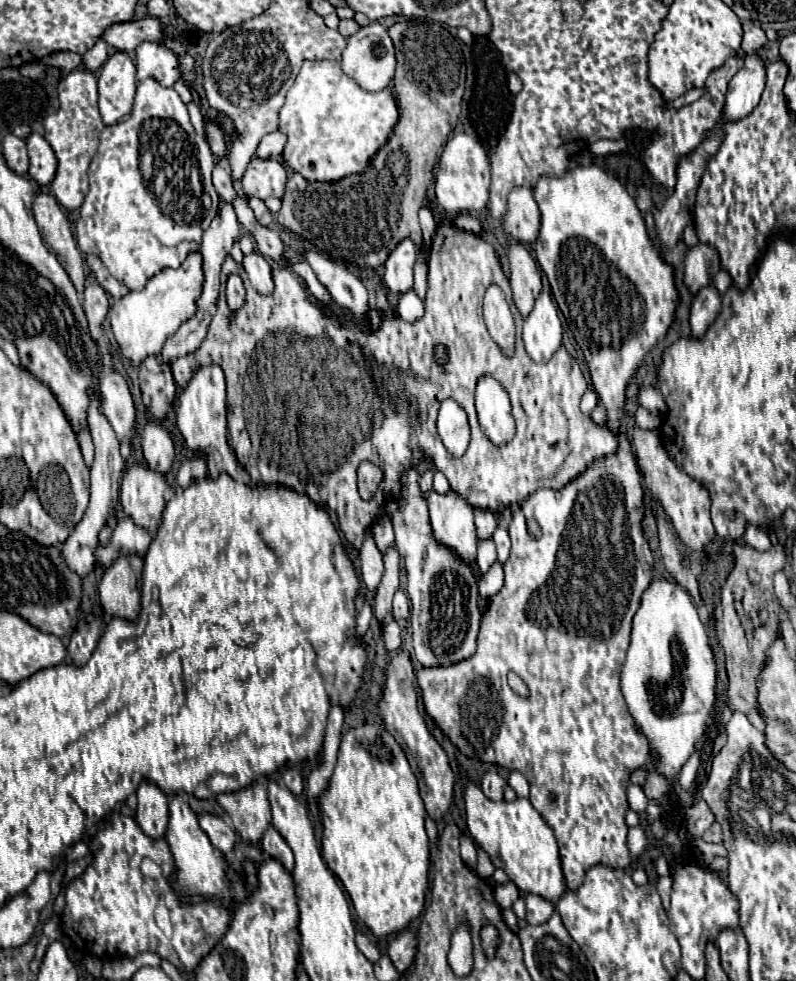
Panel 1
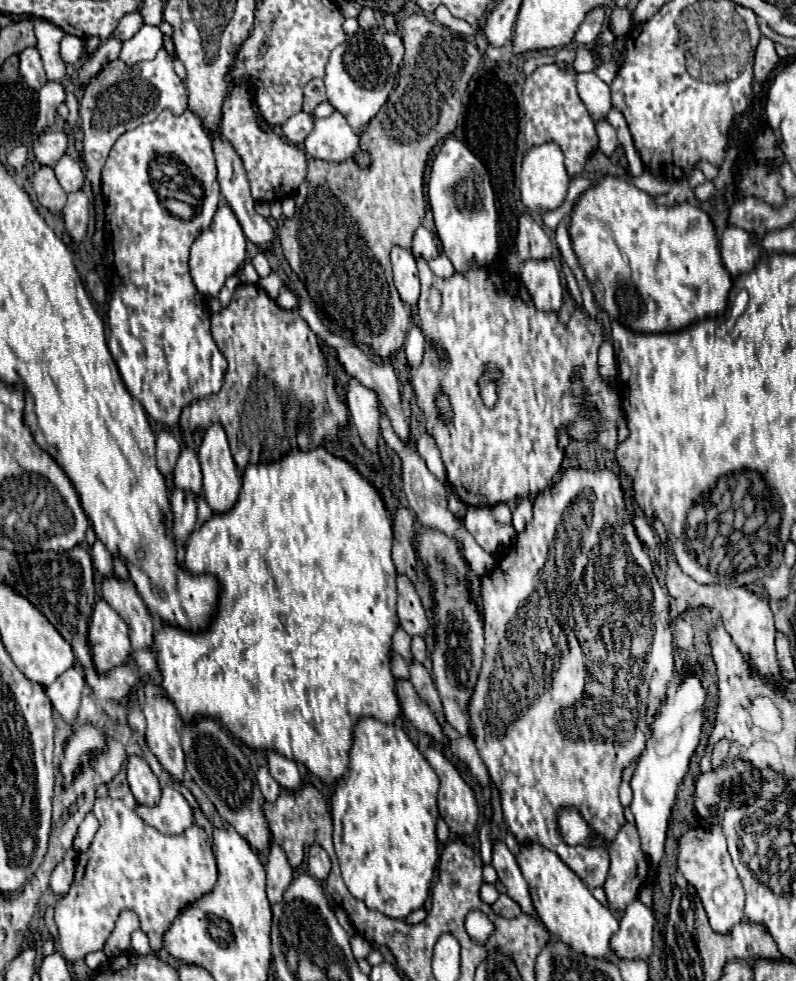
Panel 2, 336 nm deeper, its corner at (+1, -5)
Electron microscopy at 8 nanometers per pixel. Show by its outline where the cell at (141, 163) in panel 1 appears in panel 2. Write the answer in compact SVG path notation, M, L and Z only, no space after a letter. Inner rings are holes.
M162 110L158 114L158 118L154 122L142 124L126 134L122 134L116 144L112 146L108 160L102 168L102 198L106 204L106 226L104 226L104 242L106 242L106 250L112 256L110 264L114 268L114 276L116 276L116 284L126 284L126 286L114 286L114 294L110 300L110 310L108 310L108 326L110 326L110 338L108 338L108 348L116 360L116 366L120 370L120 376L128 388L128 392L138 398L144 406L144 410L148 412L150 418L154 418L156 422L162 422L166 426L176 426L180 412L186 404L208 396L210 392L218 392L218 388L222 386L222 376L226 372L226 358L218 352L218 346L214 344L212 336L210 336L210 312L206 306L206 300L202 296L198 296L194 284L190 284L190 274L188 274L188 252L192 242L198 238L200 232L204 232L216 210L220 204L220 188L216 182L216 164L214 164L214 154L212 154L212 144L210 138L204 132L204 126L200 122L200 118L192 112L186 110L180 116L172 114L170 110Z

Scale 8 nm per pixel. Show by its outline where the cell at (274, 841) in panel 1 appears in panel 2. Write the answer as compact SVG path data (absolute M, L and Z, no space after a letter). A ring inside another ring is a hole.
M278 844L270 846L266 874L268 874L268 886L266 886L268 900L274 904L274 902L282 900L282 892L286 890L286 886L292 880L292 866L288 862L286 852Z

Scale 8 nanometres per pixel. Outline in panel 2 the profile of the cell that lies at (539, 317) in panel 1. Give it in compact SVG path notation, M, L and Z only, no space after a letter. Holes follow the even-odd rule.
M528 260L522 268L522 284L530 292L534 306L542 312L558 312L562 306L562 282L554 260Z

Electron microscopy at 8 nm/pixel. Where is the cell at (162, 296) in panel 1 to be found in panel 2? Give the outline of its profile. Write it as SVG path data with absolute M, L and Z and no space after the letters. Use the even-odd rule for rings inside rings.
M220 206L218 212L214 214L214 220L210 224L208 230L204 230L192 244L190 248L190 278L196 286L196 290L206 298L216 298L220 288L224 286L226 278L236 274L236 270L242 266L246 258L246 236L234 216L234 212L230 210L230 206Z

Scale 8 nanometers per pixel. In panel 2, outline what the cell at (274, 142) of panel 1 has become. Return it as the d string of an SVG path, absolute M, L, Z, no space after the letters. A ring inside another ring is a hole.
M298 112L294 114L290 120L286 120L282 124L282 134L290 144L304 144L306 136L312 132L312 120L310 116L306 116L306 112Z

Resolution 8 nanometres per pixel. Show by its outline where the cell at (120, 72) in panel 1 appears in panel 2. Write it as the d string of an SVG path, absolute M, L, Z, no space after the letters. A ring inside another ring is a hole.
M144 24L130 40L126 40L122 44L122 52L120 52L118 58L126 66L134 66L138 62L152 60L160 48L162 48L162 32L160 32L160 28Z

